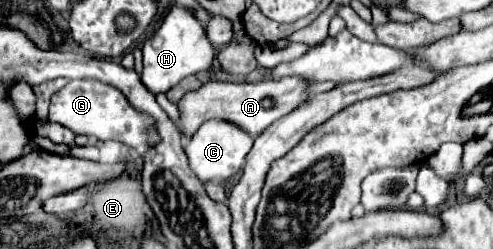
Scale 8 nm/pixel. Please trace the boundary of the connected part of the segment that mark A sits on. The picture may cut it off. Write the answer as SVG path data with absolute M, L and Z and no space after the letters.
M283 77L279 81L259 81L259 83L207 81L197 91L189 91L185 97L179 99L177 107L181 115L181 133L185 137L191 137L203 121L223 119L237 125L251 137L257 137L273 121L291 113L291 109L295 109L305 99L309 99L305 89L307 89L307 83L299 77Z

